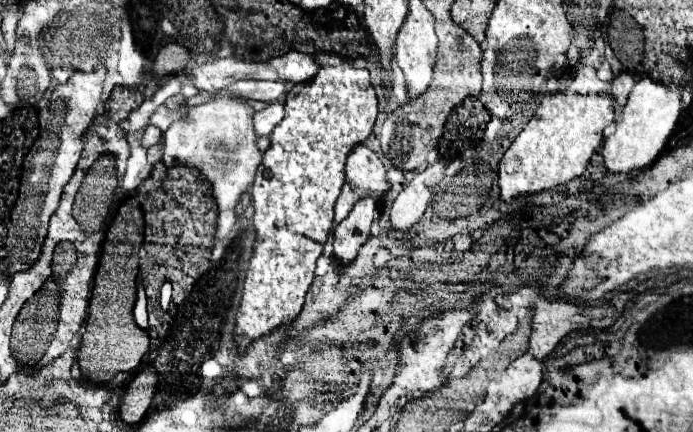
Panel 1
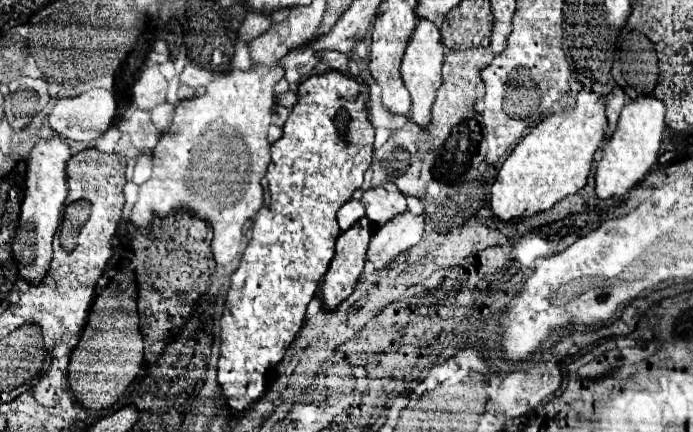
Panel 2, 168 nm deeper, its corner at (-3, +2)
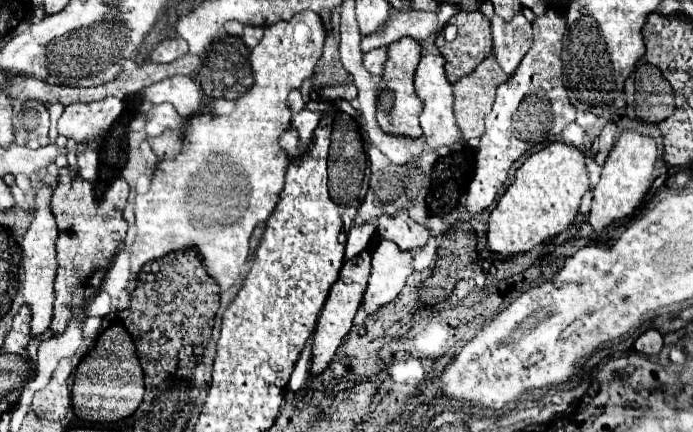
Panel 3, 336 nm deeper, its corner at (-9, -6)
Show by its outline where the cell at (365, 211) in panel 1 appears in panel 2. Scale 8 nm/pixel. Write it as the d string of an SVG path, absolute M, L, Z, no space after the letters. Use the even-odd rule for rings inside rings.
M366 217L338 237L336 255L324 275L324 285L320 289L322 307L326 311L334 311L342 301L352 295L364 269L370 237L372 225Z

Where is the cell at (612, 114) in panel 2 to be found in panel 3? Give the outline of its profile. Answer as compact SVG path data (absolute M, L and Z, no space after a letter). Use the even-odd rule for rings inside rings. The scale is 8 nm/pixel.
M608 121L606 123L606 127L602 129L602 133L600 133L600 151L594 155L594 159L596 159L596 163L604 163L604 159L608 157L608 153L610 153L610 149L612 149L612 143L614 143L614 135L616 135L616 123L614 121Z

